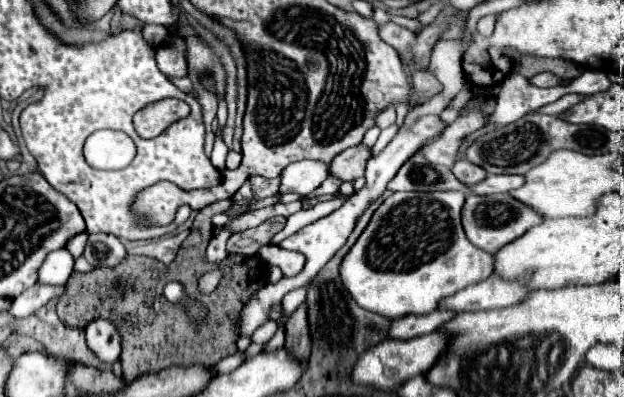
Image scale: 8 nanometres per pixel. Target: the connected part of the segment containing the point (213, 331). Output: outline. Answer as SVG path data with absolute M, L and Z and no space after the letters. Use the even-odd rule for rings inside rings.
M222 200L222 202L214 202L214 204L206 206L202 212L198 212L194 218L194 224L190 228L188 238L182 242L178 256L170 266L154 260L154 258L148 258L148 256L130 254L130 256L126 256L126 260L122 260L114 268L94 268L92 272L86 272L86 274L72 272L70 280L66 282L66 292L58 298L60 320L70 328L84 328L90 320L96 320L96 318L110 320L118 328L118 332L122 332L122 356L120 356L120 360L122 360L126 380L132 380L136 376L150 374L150 372L154 374L154 372L160 372L168 366L194 366L198 362L202 366L214 366L216 362L234 354L238 350L236 340L238 340L238 330L240 330L240 312L242 312L244 304L250 300L250 296L268 284L268 264L258 254L254 254L254 256L230 254L226 260L222 260L218 264L206 260L206 246L214 236L212 216L226 212L232 204L234 204L234 200ZM216 268L224 270L222 282L218 284L218 288L212 294L202 294L198 290L198 278L210 270L216 270ZM172 280L182 282L186 288L186 294L192 300L198 300L200 304L206 306L208 318L202 324L194 324L184 306L172 304L164 298L162 290Z

